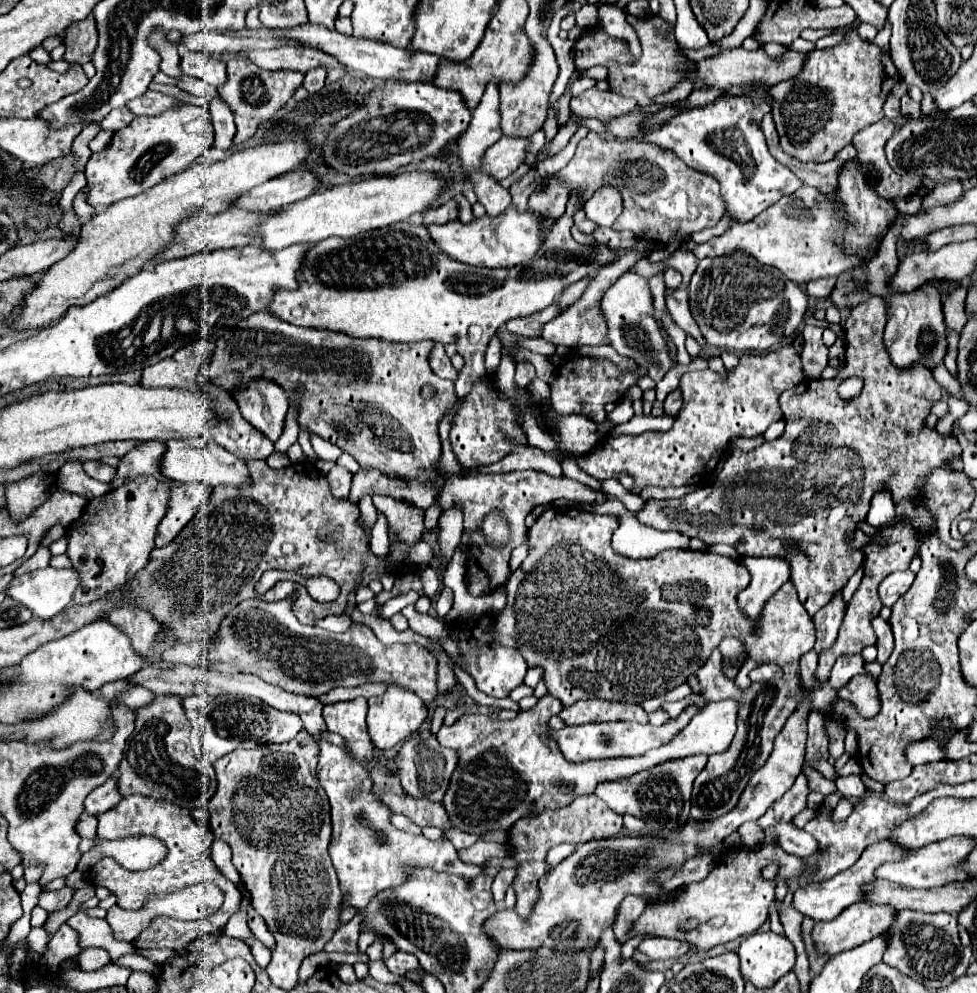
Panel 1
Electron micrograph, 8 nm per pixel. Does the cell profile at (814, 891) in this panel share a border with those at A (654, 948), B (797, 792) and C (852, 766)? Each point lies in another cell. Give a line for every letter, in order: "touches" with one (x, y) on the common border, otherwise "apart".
A: apart
B: apart
C: apart

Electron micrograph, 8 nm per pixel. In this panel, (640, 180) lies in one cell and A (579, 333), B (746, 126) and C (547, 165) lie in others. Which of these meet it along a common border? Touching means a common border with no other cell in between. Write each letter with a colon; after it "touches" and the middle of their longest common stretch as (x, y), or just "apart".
A: touches (644, 241)
B: touches (679, 158)
C: touches (574, 154)

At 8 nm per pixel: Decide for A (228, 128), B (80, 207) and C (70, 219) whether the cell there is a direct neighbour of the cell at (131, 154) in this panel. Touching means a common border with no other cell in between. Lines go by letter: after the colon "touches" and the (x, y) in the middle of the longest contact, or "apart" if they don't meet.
A: touches (212, 125)
B: touches (87, 201)
C: touches (85, 178)

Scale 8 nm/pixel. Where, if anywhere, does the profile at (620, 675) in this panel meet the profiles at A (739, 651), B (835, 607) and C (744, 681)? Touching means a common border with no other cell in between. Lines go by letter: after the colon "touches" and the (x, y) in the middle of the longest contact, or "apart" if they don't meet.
A: touches (737, 638)
B: touches (815, 632)
C: touches (754, 660)

